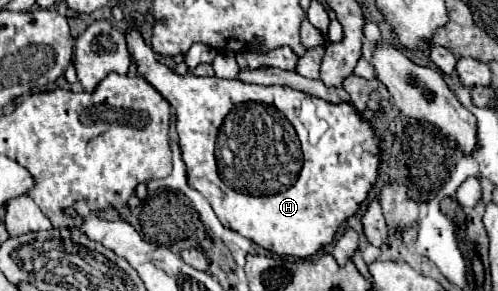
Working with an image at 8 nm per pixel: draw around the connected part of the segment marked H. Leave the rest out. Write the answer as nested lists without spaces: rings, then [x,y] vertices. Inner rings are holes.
[[[127,19],[127,25],[127,49],[137,71],[175,107],[179,147],[187,165],[187,183],[205,195],[219,221],[227,229],[277,255],[311,257],[323,245],[331,243],[337,227],[357,213],[359,203],[365,201],[377,179],[379,149],[375,129],[361,119],[357,109],[349,107],[349,103],[335,105],[318,99],[318,115],[329,123],[329,129],[317,145],[311,145],[307,131],[299,121],[299,105],[303,99],[301,91],[281,85],[251,85],[237,79],[227,81],[219,77],[177,75],[155,59],[153,49],[143,41],[141,31],[133,27],[131,19]],[[233,109],[241,109],[241,115],[245,113],[247,119],[225,119]]]

